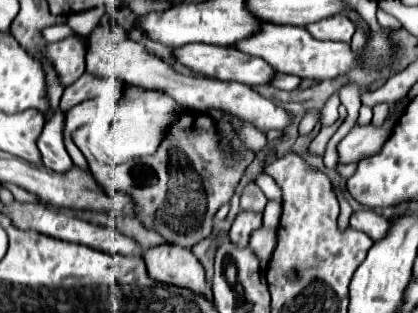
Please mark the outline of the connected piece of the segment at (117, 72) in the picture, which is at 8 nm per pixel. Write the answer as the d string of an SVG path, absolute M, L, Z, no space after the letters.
M100 20L96 24L96 28L86 38L88 38L88 46L86 46L86 72L88 74L94 74L94 76L104 78L104 80L114 78L114 80L122 80L128 84L138 84L144 88L162 90L164 94L168 94L176 102L188 106L190 110L204 110L204 108L230 110L232 114L252 122L262 132L268 132L270 128L280 130L290 122L290 114L284 108L280 108L274 102L270 102L268 98L260 96L256 90L252 90L246 84L180 74L170 64L162 62L156 54L148 52L142 44L130 40L128 32L120 26L114 26L114 24Z

